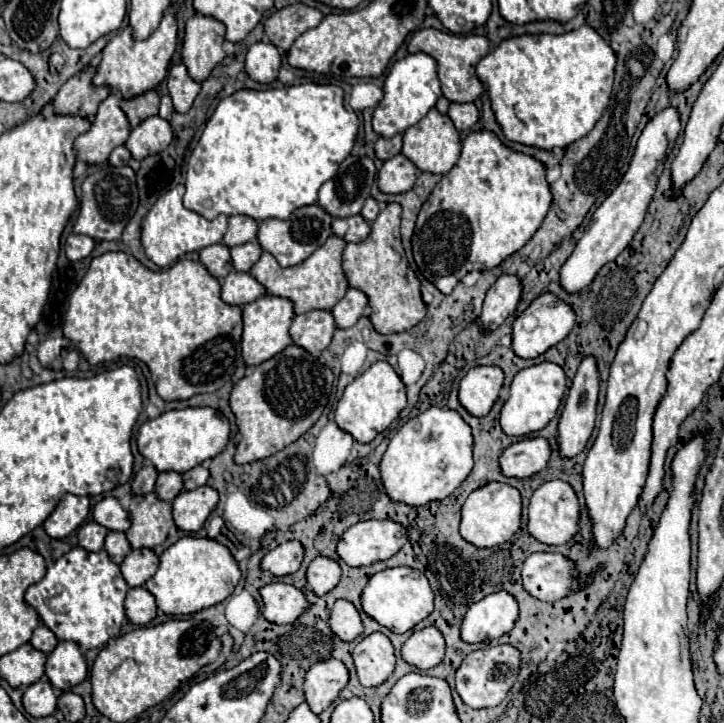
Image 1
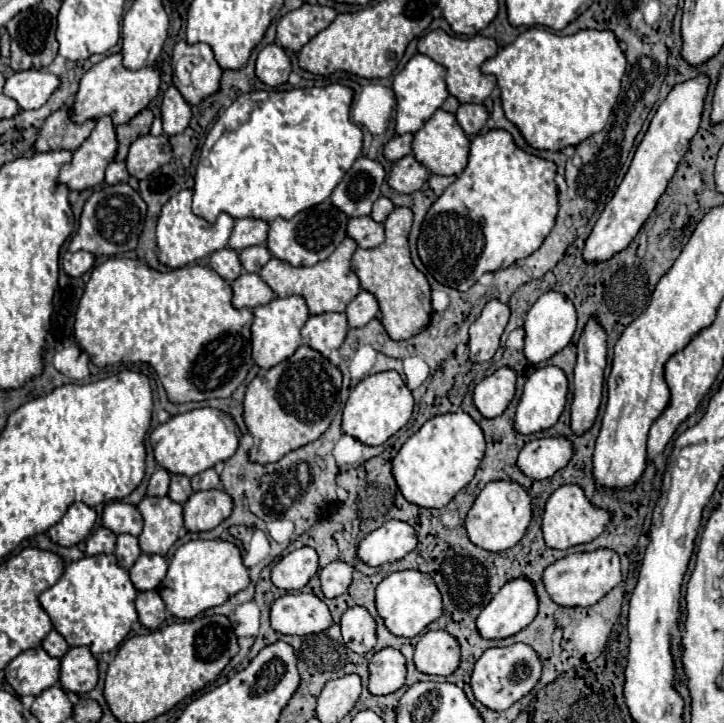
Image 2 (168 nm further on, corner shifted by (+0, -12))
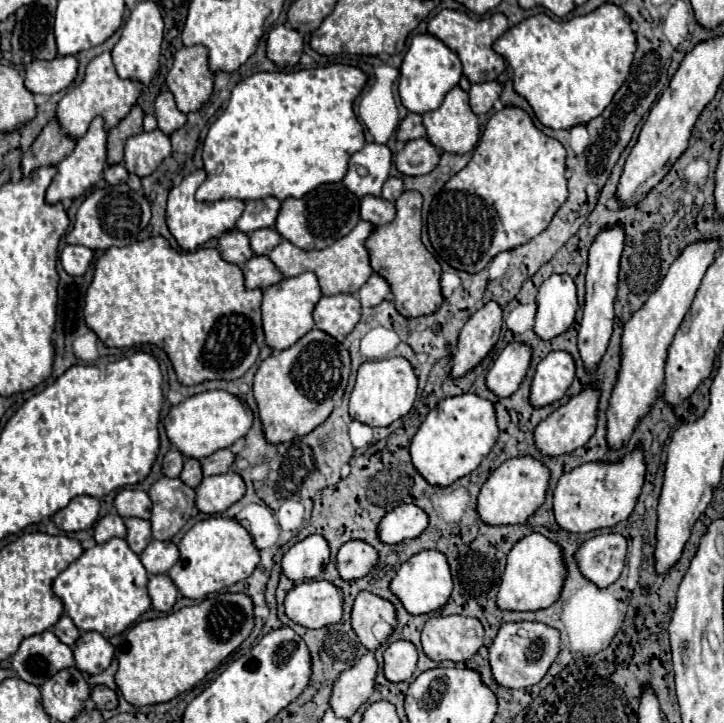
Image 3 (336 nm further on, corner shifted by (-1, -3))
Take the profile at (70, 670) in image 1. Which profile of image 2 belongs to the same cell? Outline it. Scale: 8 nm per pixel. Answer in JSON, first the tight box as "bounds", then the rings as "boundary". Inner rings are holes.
{"bounds":[61,646,99,696],"boundary":[[[87,646],[69,648],[67,654],[61,658],[61,688],[65,692],[75,692],[79,696],[87,694],[99,678],[97,660],[89,652]]]}

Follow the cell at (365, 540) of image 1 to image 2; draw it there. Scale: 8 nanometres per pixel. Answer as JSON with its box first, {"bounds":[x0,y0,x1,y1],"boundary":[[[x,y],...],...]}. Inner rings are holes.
{"bounds":[357,520,415,566],"boundary":[[[389,520],[359,542],[357,556],[367,566],[383,566],[387,562],[401,560],[415,546],[415,530],[401,520]]]}

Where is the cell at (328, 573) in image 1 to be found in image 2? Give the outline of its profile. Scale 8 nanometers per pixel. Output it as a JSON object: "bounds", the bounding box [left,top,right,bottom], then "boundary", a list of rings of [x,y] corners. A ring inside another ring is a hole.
{"bounds":[319,562,353,598],"boundary":[[[331,562],[331,564],[327,564],[319,572],[321,592],[325,594],[325,598],[341,596],[347,590],[347,586],[351,584],[351,576],[353,576],[353,568],[349,572],[349,564],[345,564],[345,562]]]}

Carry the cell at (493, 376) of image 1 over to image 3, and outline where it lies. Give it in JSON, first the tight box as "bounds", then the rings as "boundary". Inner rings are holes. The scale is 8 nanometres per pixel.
{"bounds":[486,341,532,397],"boundary":[[[518,341],[508,343],[486,375],[488,389],[494,391],[498,397],[512,395],[526,377],[530,361],[532,361],[532,347]]]}

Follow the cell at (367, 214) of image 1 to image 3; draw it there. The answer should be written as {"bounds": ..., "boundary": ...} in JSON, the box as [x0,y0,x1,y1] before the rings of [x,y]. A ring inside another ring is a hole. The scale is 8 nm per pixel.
{"bounds":[382,177,404,201],"boundary":[[[390,177],[386,183],[384,183],[384,189],[382,189],[382,197],[388,199],[388,201],[396,201],[404,191],[404,183],[400,177]]]}

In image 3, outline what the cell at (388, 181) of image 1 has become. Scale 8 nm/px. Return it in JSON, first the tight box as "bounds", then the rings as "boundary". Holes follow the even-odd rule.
{"bounds":[396,139,440,175],"boundary":[[[426,139],[408,141],[396,153],[396,167],[404,175],[426,175],[430,173],[440,161],[440,151]]]}

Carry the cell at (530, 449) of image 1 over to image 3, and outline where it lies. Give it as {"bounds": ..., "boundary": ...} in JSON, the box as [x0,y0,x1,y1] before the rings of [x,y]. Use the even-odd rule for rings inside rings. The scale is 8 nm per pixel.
{"bounds":[534,385,600,455],"boundary":[[[586,385],[578,395],[570,397],[570,401],[562,407],[558,407],[552,415],[548,415],[534,431],[536,447],[544,455],[566,455],[574,449],[582,447],[596,431],[596,419],[598,419],[598,401],[600,401],[600,389],[598,385]]]}

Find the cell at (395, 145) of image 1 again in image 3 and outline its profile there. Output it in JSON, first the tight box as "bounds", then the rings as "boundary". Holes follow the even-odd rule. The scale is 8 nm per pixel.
{"bounds":[396,113,426,143],"boundary":[[[410,113],[404,117],[404,121],[400,123],[398,127],[398,133],[396,133],[398,141],[406,143],[410,139],[418,139],[418,137],[426,137],[426,129],[422,125],[422,115],[418,113]]]}

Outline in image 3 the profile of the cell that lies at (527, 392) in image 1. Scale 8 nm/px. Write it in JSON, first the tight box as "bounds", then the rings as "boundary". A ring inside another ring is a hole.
{"bounds":[530,351,576,407],"boundary":[[[568,351],[548,353],[536,367],[530,403],[534,407],[544,407],[558,401],[572,385],[574,375],[576,375],[576,365],[574,357]]]}

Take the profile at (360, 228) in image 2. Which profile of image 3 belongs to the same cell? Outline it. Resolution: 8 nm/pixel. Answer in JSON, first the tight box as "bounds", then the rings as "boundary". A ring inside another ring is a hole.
{"bounds":[360,195,396,225],"boundary":[[[366,195],[360,205],[360,217],[374,225],[386,225],[396,217],[396,205],[374,195]]]}

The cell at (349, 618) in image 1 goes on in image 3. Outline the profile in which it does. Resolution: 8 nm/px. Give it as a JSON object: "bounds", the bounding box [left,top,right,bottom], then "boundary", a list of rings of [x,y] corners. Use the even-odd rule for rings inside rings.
{"bounds":[352,591,396,651],"boundary":[[[362,591],[352,607],[352,627],[370,651],[378,649],[396,627],[396,609],[390,601]]]}

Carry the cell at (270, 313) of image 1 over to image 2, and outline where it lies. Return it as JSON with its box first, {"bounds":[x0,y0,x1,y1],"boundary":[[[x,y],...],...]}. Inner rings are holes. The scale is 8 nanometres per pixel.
{"bounds":[251,296,309,368],"boundary":[[[299,296],[275,298],[265,306],[253,310],[253,326],[251,326],[251,350],[253,360],[259,368],[273,368],[275,364],[287,360],[301,346],[301,328],[307,322],[309,312],[307,304]]]}

